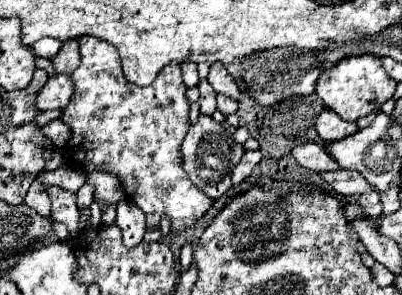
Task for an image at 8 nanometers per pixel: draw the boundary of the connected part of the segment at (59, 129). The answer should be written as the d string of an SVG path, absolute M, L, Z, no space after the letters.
M50 121L46 125L46 135L50 137L50 141L54 141L56 147L64 147L70 141L72 131L70 131L70 127L66 127L64 121Z

